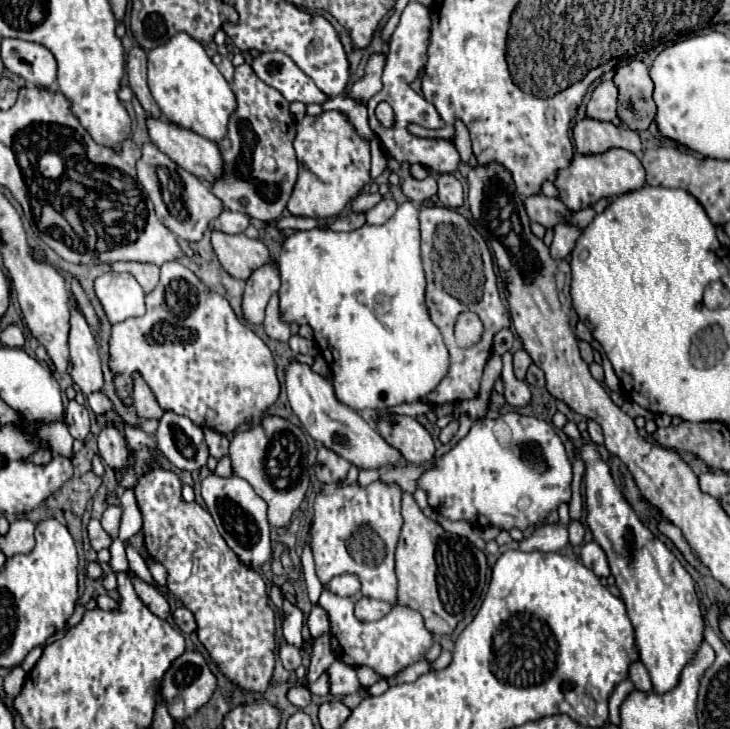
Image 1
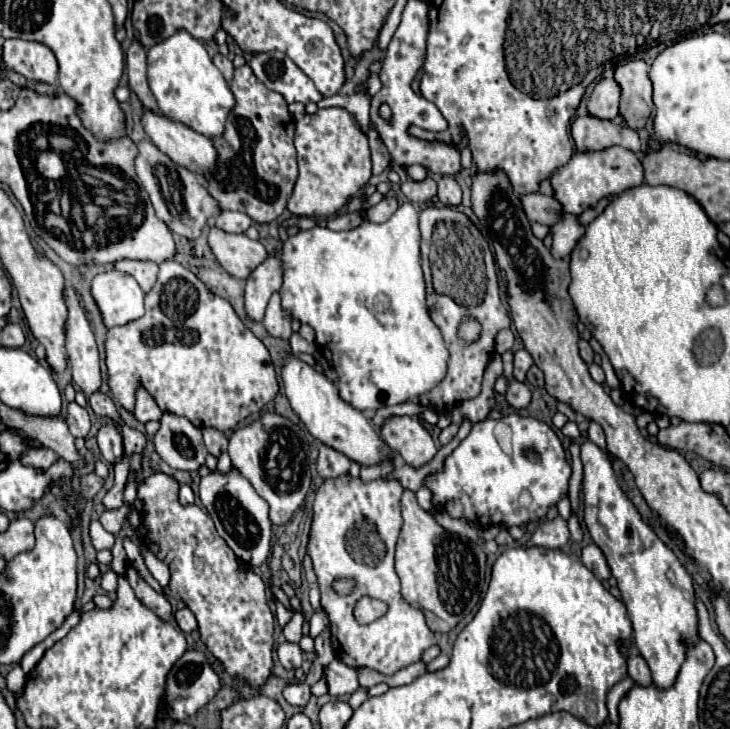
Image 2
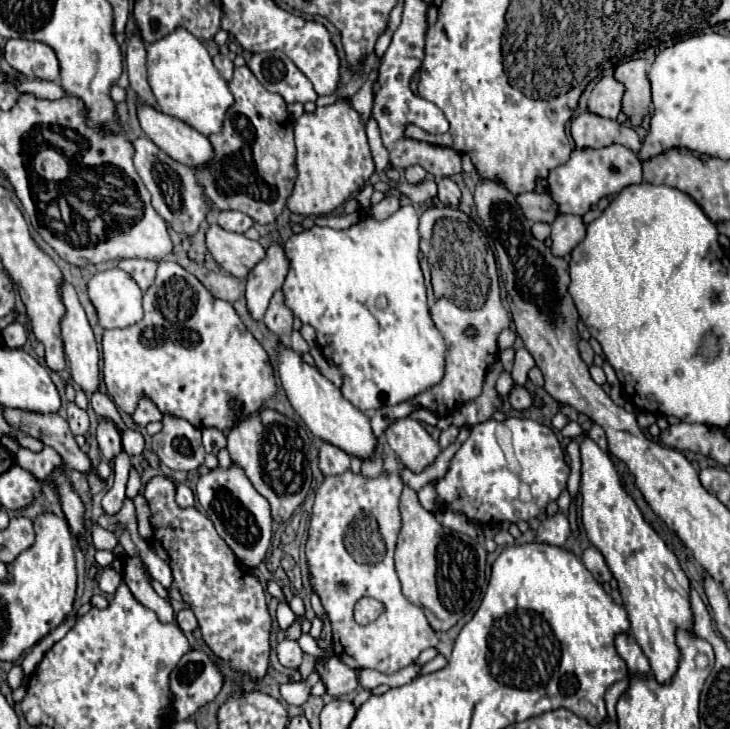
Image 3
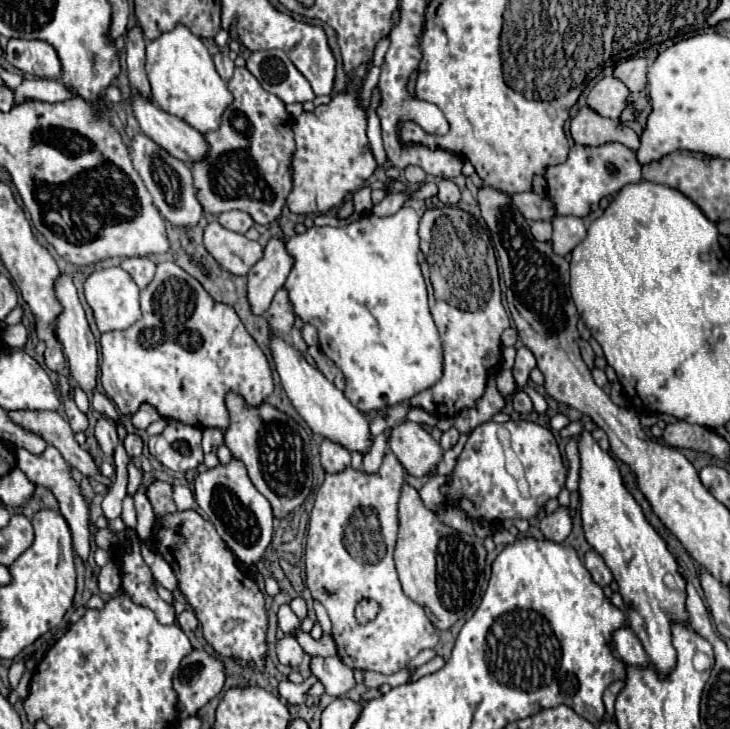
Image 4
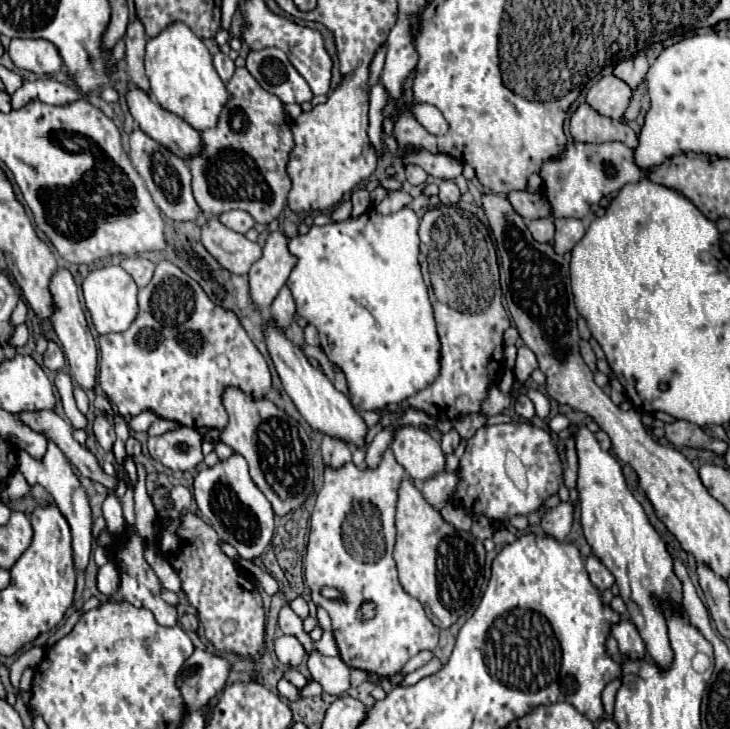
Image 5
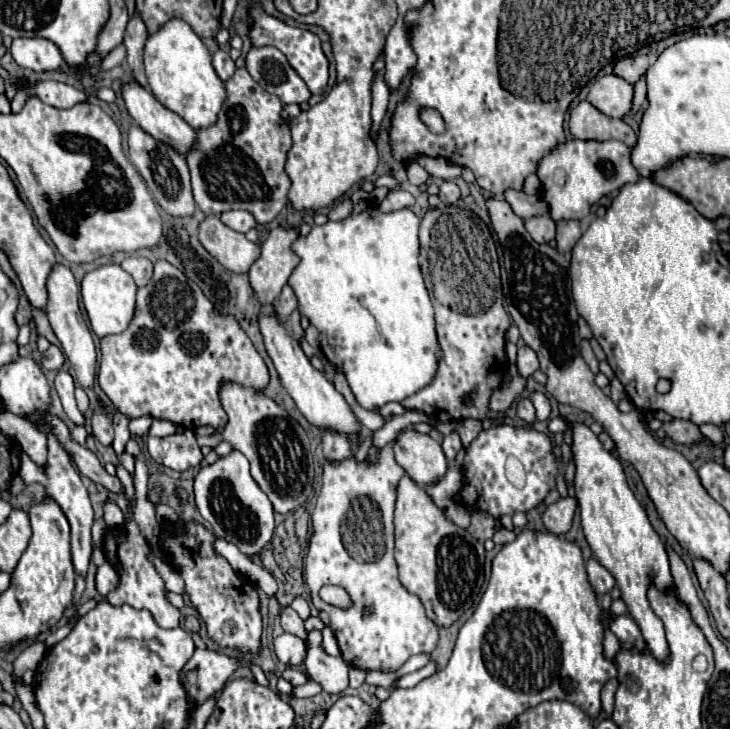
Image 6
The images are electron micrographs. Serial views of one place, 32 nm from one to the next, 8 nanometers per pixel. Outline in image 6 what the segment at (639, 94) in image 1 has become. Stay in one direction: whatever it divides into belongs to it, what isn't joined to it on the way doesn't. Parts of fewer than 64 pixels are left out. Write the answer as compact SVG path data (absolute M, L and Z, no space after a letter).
M628 56L616 62L614 74L634 84L642 74L646 74L646 68L648 68L648 56Z

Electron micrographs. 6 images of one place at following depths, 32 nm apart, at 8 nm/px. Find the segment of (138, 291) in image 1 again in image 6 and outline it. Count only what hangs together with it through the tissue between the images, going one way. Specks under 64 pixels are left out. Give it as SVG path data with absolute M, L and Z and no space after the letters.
M104 264L100 268L90 270L82 278L82 302L88 312L92 330L98 338L120 334L128 328L132 316L134 316L134 298L136 298L136 282L128 272L124 272L118 264Z

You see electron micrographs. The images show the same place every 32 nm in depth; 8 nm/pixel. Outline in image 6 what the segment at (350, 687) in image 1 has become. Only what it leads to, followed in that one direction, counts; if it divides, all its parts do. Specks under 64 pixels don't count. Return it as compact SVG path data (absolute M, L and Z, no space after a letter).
M312 630L306 640L306 660L304 666L314 682L318 682L326 692L340 694L348 688L348 664L342 658L334 658L322 648L322 634Z

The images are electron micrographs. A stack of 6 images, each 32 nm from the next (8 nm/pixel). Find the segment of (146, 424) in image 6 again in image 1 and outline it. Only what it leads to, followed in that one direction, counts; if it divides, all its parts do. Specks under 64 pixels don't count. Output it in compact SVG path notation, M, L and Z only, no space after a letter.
M134 374L134 404L136 404L136 414L142 420L148 420L148 418L158 420L164 412L158 406L158 402L156 402L154 394L150 392L150 388L144 384L144 380L138 374Z

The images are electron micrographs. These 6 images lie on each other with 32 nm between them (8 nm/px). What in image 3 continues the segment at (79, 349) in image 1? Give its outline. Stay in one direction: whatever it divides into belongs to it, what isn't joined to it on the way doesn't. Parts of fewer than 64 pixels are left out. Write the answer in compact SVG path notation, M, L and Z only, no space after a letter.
M66 280L60 284L60 298L62 298L62 304L66 306L66 314L62 316L60 330L62 330L64 352L66 352L66 358L68 358L68 364L70 364L70 374L72 374L72 380L86 392L86 396L90 396L90 394L94 394L94 390L100 384L100 368L98 368L98 348L96 348L96 340L94 340L92 328L90 328L90 324L86 320L84 308L82 308L78 296L76 296L76 290Z

